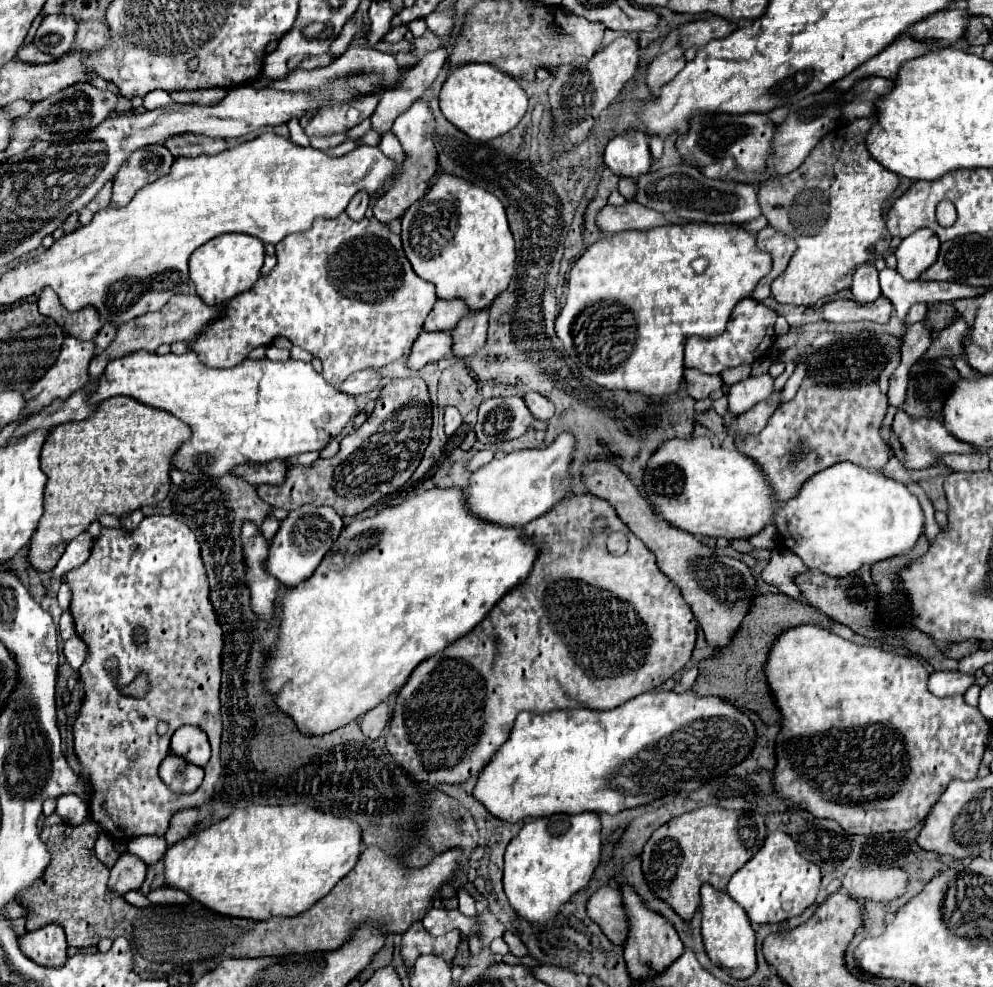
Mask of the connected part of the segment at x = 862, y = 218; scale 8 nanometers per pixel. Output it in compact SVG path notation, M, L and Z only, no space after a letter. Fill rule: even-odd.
M861 118L847 126L839 126L825 134L825 138L809 152L805 162L791 174L781 178L765 180L759 190L759 206L765 218L771 222L791 222L791 234L797 242L797 252L793 254L787 270L771 282L771 296L781 304L805 304L813 306L823 296L833 296L839 290L851 286L853 270L869 262L873 256L887 252L891 234L883 222L881 204L897 188L899 176L881 166L865 146L865 134L875 124L875 118Z

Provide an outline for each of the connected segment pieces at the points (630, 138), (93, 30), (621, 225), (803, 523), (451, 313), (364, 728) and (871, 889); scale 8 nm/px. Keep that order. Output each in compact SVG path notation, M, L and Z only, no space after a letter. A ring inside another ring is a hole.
M625 130L609 140L605 146L605 166L617 176L637 180L651 166L649 138L639 130Z
M95 20L79 22L75 37L75 44L71 50L81 48L87 52L101 50L109 42L109 30L105 24Z
M627 202L623 206L605 206L597 214L597 228L601 232L649 230L661 224L667 224L661 212L649 210L637 202Z
M851 462L833 464L813 474L799 488L797 496L793 496L781 508L775 510L773 518L781 536L781 544L793 550L807 568L821 570L833 578L847 576L859 570L863 564L871 566L879 560L909 552L915 546L917 538L923 534L923 512L919 500L907 490L907 486L883 476L881 472L873 472Z
M437 300L427 320L423 322L425 332L445 332L453 330L453 326L469 312L465 302L461 300Z
M383 702L383 704L375 706L373 710L369 710L369 712L361 718L361 732L363 732L367 738L375 740L375 738L379 738L379 734L381 734L381 732L385 730L385 726L389 724L389 718L391 718L391 710L389 710L387 702Z
M897 866L849 870L843 878L843 888L857 900L889 902L905 894L909 874Z

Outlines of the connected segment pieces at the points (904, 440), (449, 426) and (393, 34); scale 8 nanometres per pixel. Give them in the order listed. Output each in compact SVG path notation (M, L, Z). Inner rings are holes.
M901 406L897 408L897 414L895 414L891 430L899 438L901 450L905 454L905 468L927 468L927 466L933 466L943 454L975 452L973 446L969 446L969 444L957 440L955 436L951 436L939 420L935 420L935 418L913 418L907 412L903 412Z
M457 408L444 409L444 424L444 431L447 436L451 436L461 426L461 414L457 412Z
M399 24L399 26L393 26L393 28L389 28L387 30L387 34L383 36L383 40L385 42L391 42L391 44L395 44L395 42L401 42L403 38L405 38L405 34L407 34L407 24Z

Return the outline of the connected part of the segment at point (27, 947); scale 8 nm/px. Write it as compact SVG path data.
M47 924L41 930L19 936L21 952L41 966L63 966L67 962L67 940L59 924Z

